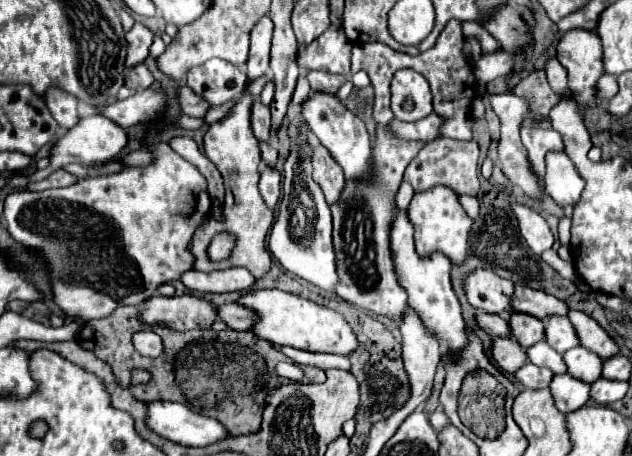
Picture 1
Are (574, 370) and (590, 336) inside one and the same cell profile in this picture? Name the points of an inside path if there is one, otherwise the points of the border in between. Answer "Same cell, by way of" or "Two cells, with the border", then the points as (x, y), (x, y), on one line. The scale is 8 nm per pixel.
Two cells, with the border (580, 345), (582, 345), (584, 348), (587, 348), (588, 350), (591, 350), (592, 352), (595, 352), (596, 354), (599, 354), (605, 361)

